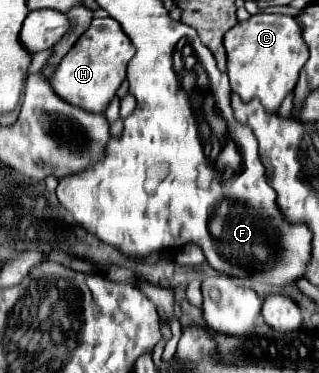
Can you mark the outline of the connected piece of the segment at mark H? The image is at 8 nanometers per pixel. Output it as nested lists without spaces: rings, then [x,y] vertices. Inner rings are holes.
[[[93,19],[87,31],[77,39],[73,49],[57,66],[50,84],[60,97],[71,105],[79,105],[89,113],[105,113],[107,105],[115,97],[115,91],[125,79],[125,69],[133,53],[135,49],[129,37],[115,19]]]

